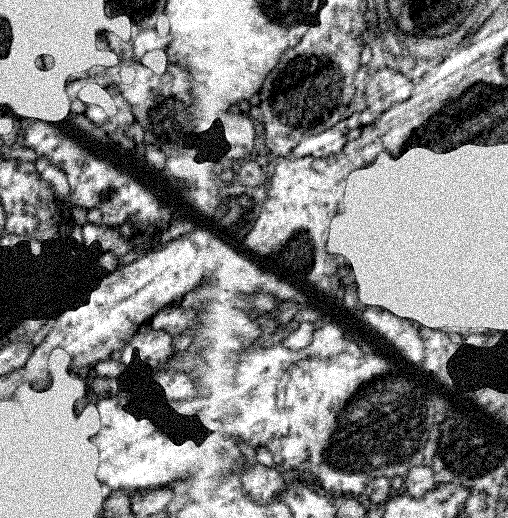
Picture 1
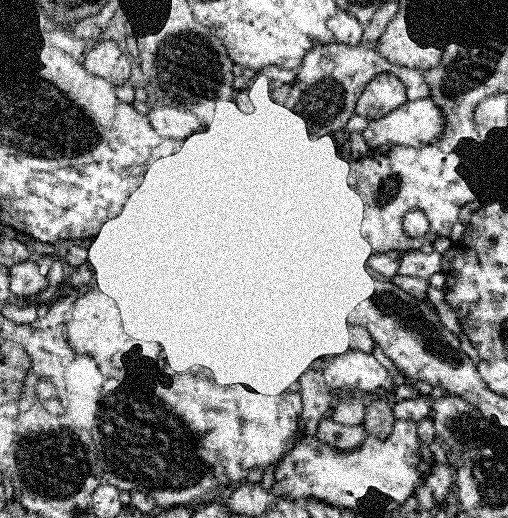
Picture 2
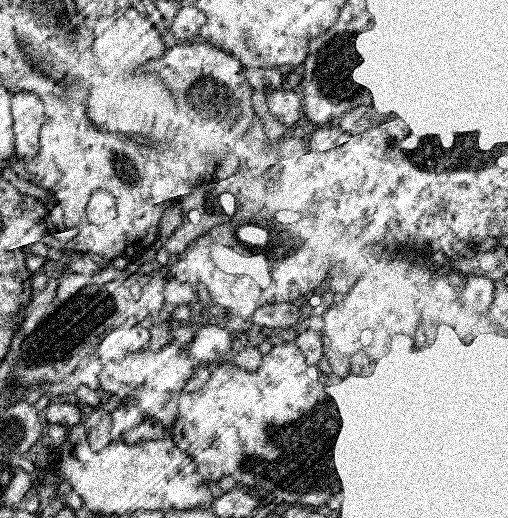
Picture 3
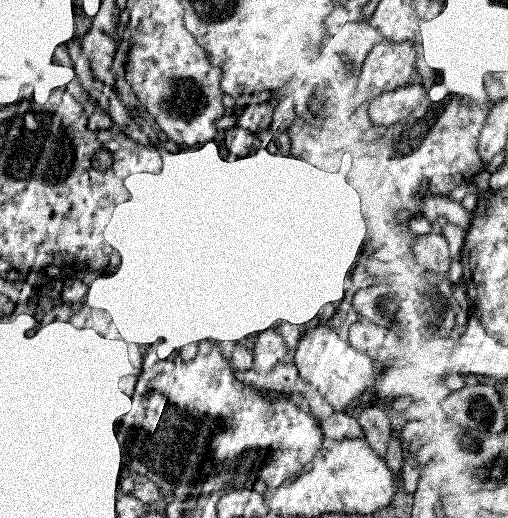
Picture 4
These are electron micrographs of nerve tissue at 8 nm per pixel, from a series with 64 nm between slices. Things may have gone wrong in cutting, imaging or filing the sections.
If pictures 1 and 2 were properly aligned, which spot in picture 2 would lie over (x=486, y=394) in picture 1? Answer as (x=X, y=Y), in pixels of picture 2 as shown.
(x=4, y=364)

